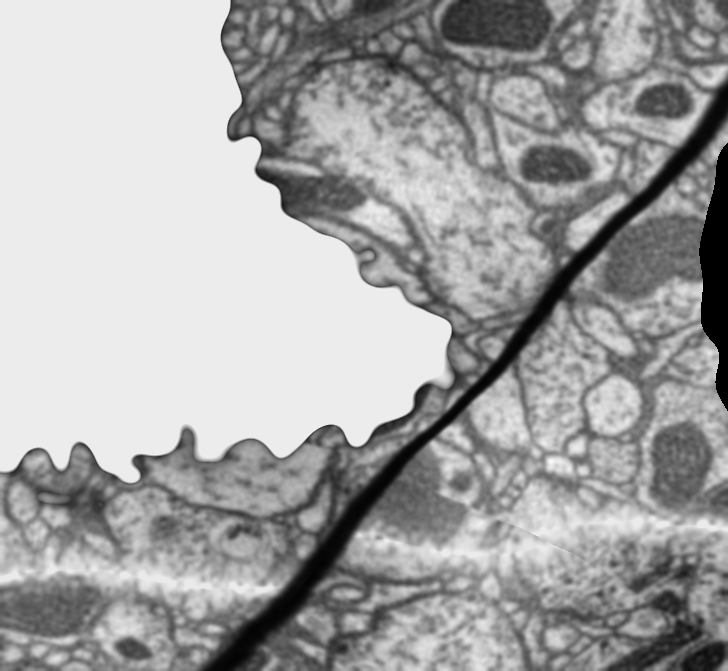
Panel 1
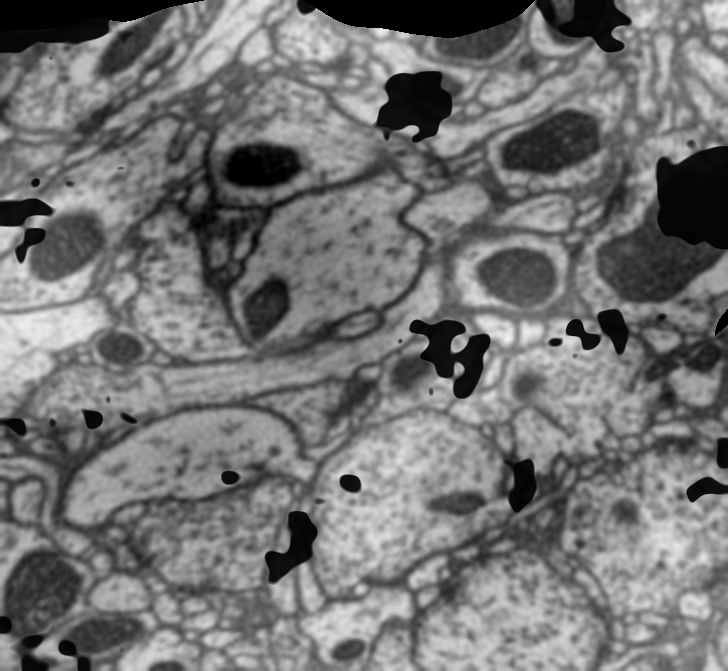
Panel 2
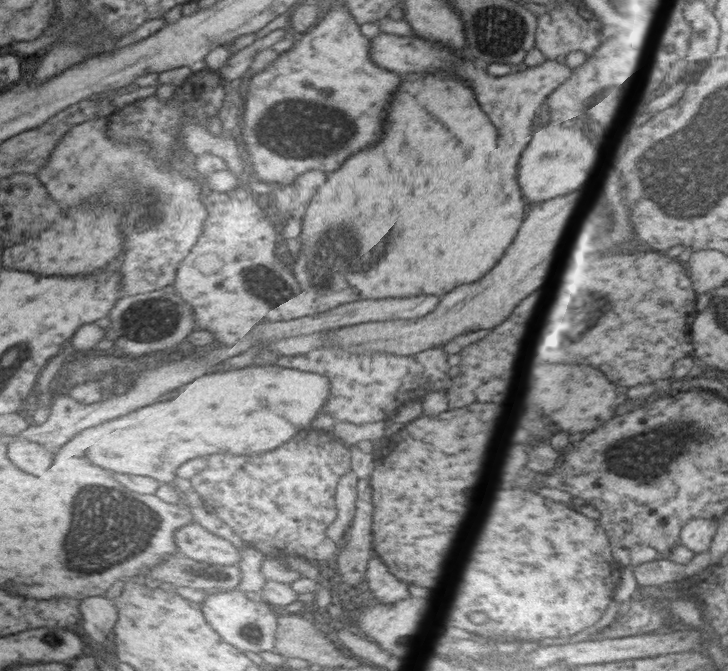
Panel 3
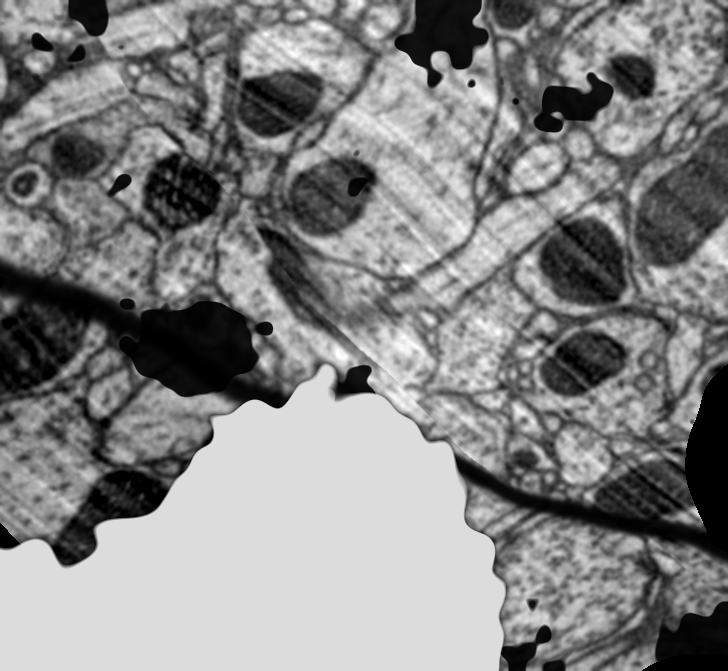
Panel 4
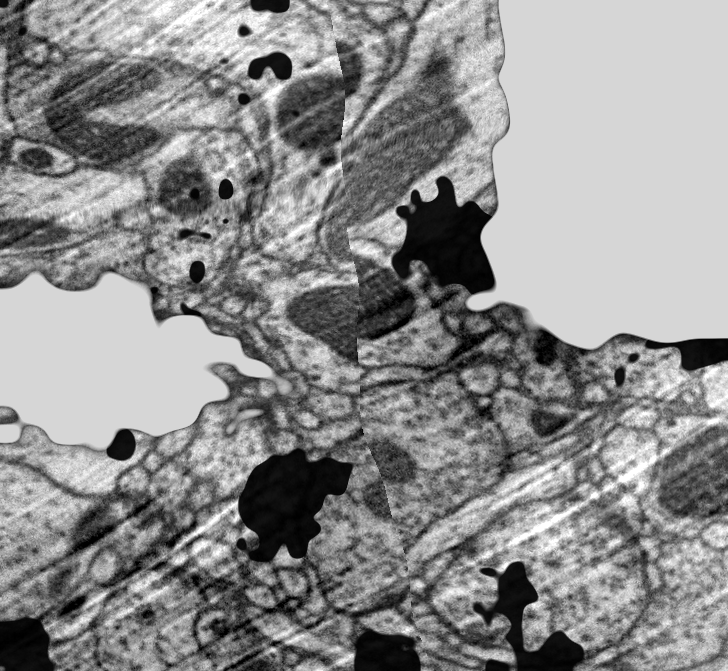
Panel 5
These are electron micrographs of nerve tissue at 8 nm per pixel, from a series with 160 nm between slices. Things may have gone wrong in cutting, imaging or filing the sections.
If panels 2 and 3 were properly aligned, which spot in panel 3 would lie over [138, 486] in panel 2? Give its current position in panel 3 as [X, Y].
[189, 440]

